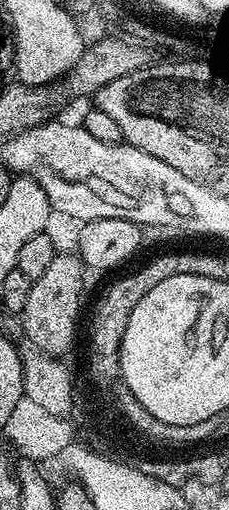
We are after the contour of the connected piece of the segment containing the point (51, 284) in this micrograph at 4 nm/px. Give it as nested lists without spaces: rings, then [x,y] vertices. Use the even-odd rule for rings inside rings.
[[[55,253],[52,265],[44,276],[30,283],[28,301],[20,315],[25,341],[36,344],[40,352],[55,356],[66,356],[74,346],[74,329],[78,326],[78,309],[82,306],[82,270],[84,263],[77,253]]]

